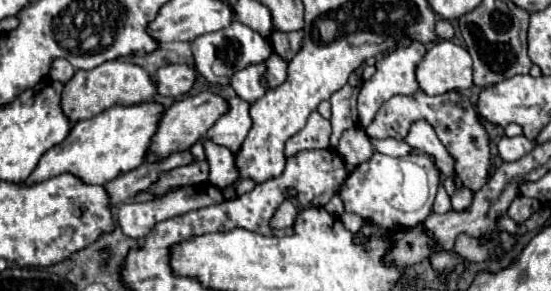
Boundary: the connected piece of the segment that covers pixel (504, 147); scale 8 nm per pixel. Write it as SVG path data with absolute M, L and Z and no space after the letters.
M523 134L521 136L515 136L515 138L501 138L501 142L499 142L499 156L505 160L505 162L515 162L515 160L519 160L521 156L525 156L527 152L531 152L533 150L533 142L531 140L527 140Z

